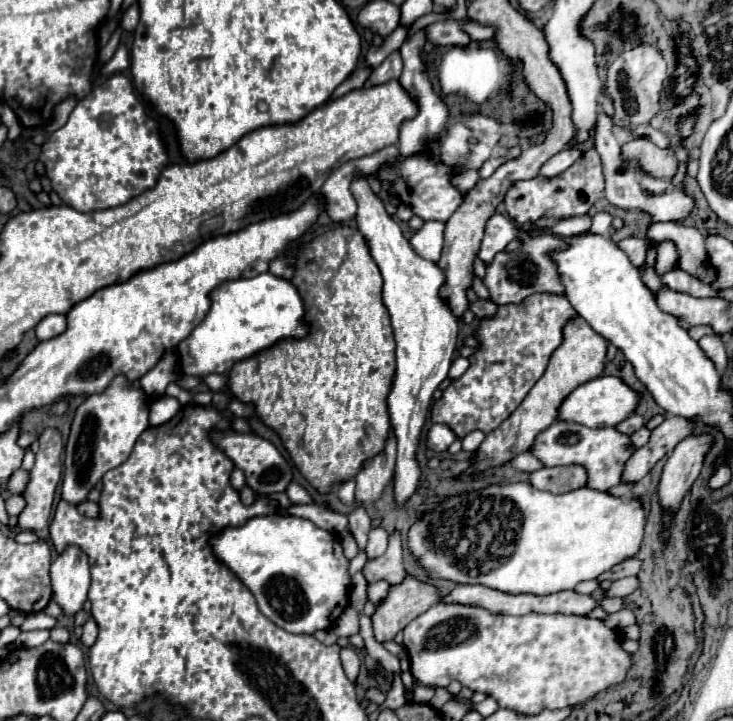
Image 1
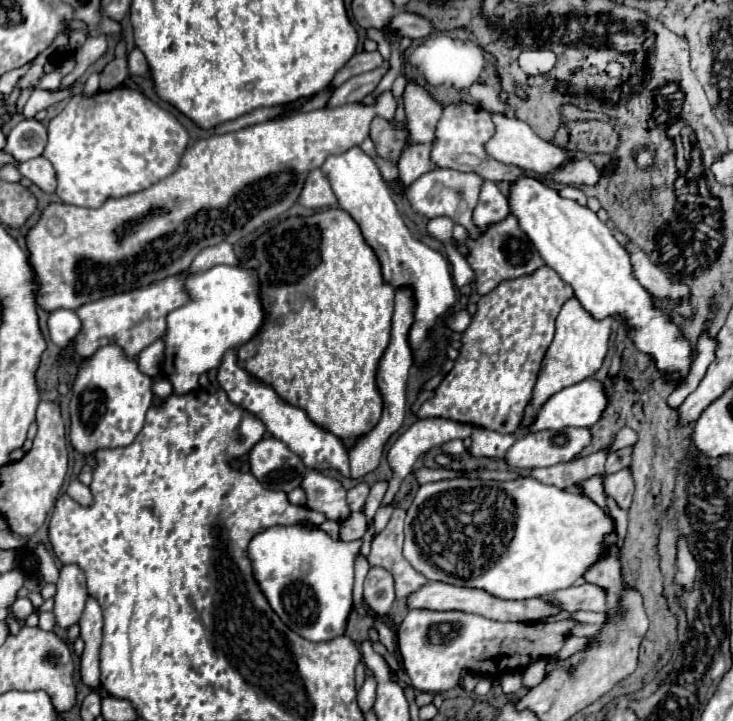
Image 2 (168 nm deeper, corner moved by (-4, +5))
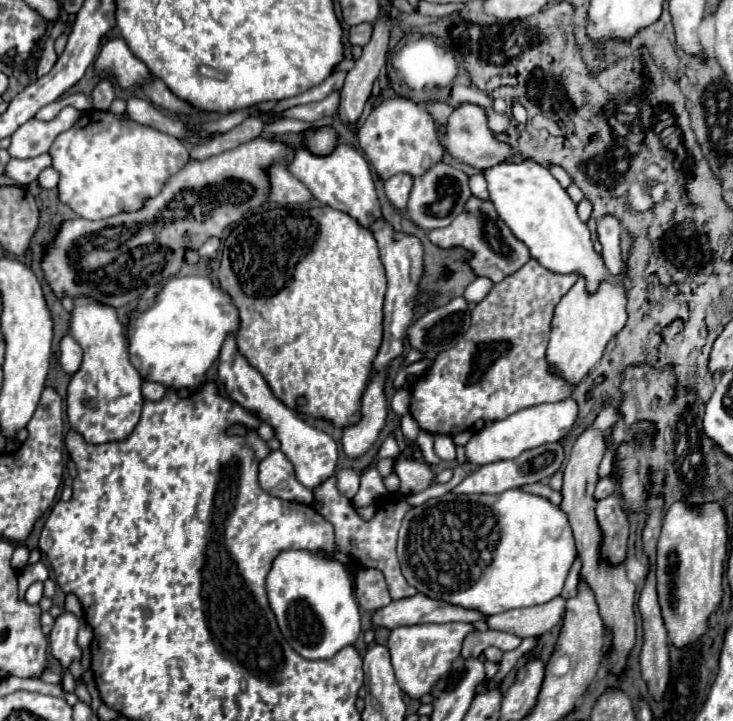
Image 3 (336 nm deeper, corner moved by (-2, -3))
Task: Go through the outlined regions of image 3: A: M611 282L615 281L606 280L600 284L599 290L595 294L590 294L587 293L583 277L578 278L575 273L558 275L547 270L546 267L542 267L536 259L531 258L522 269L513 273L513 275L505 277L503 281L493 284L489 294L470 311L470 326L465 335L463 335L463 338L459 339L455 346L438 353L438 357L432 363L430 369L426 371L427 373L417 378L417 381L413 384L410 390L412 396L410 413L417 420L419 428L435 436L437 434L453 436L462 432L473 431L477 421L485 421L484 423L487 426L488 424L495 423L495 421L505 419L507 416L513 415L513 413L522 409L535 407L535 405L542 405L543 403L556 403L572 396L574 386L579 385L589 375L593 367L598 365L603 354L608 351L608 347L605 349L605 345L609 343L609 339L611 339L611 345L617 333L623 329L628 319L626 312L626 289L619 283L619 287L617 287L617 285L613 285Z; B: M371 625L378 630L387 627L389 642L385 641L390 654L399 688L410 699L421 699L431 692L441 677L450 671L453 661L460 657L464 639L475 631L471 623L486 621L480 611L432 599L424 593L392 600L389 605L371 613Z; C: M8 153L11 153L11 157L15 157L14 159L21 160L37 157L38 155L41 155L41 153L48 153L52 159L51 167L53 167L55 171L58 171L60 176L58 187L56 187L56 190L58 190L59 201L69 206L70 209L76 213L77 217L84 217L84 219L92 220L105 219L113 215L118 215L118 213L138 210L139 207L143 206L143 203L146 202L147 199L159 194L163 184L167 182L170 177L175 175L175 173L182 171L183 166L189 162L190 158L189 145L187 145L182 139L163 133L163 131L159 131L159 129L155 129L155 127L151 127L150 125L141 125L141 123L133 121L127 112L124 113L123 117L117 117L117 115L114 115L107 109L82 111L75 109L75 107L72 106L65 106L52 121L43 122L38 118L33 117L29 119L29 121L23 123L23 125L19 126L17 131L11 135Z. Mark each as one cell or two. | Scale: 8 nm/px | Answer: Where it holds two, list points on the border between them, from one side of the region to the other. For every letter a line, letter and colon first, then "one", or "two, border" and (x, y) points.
A: two, border (577, 277), (568, 291), (554, 306), (548, 342), (545, 349), (548, 369), (573, 386)
B: two, border (470, 623), (464, 621), (423, 622), (396, 626), (387, 631)
C: two, border (88, 112), (85, 112), (69, 128), (63, 130), (52, 141), (48, 152)

